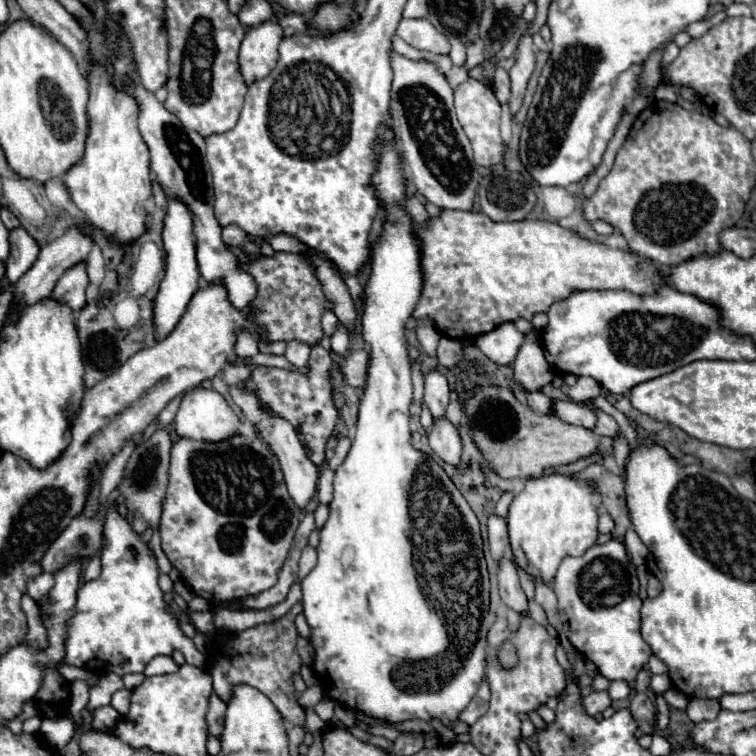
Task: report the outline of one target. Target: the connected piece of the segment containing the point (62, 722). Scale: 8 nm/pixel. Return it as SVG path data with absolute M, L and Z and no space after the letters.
M64 714L64 718L56 718L56 720L44 718L42 728L40 728L40 732L48 740L48 744L54 746L56 750L64 748L72 740L74 730L76 730L76 726L74 726L74 720L70 714Z

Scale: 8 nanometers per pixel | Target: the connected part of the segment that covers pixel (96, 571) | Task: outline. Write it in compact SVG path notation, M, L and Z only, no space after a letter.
M94 556L94 558L90 558L88 561L88 566L86 566L86 570L84 570L84 580L88 582L88 580L94 580L100 576L101 573L101 560L98 556Z

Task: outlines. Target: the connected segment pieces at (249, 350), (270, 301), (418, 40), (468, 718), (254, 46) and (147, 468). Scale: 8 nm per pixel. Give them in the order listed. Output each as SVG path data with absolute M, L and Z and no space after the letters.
M246 328L238 330L236 354L238 356L256 356L258 354L258 344L256 344L256 340L250 336L250 332Z
M276 252L272 258L258 258L252 260L248 266L240 264L244 272L252 274L258 284L258 298L254 302L256 324L266 326L266 340L302 340L308 344L316 344L322 338L320 316L324 308L330 308L330 302L324 298L322 288L308 266L308 262L298 254Z
M402 20L398 24L396 34L408 42L410 46L418 50L430 50L436 54L448 54L450 52L450 42L448 38L438 32L428 20Z
M484 678L476 696L472 698L472 702L458 714L458 718L466 724L472 726L472 722L476 722L486 710L488 710L488 700L490 700L490 686L488 686L488 680Z
M268 20L256 28L250 28L240 44L238 64L244 82L250 86L256 80L266 78L278 60L278 44L282 40L282 30L276 22Z
M168 428L154 432L142 446L136 446L122 482L118 484L120 494L126 498L126 506L132 508L134 512L138 512L148 526L158 526L160 524L160 502L164 500L164 490L168 484L168 466L170 466L170 448L172 448L172 440L170 440L170 432Z

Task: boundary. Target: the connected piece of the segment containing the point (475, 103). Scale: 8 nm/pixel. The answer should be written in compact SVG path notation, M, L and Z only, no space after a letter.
M468 78L464 84L460 84L454 92L454 106L458 120L472 144L474 158L478 166L496 166L502 162L504 156L504 144L500 138L500 104L496 102L492 88L488 82L482 80L472 80Z

